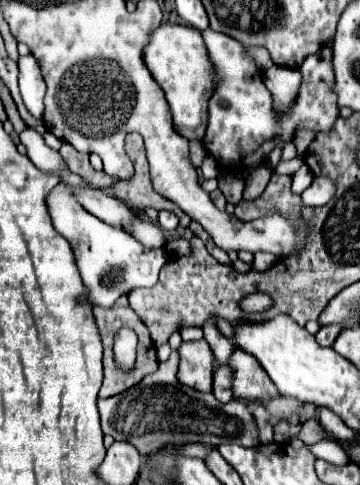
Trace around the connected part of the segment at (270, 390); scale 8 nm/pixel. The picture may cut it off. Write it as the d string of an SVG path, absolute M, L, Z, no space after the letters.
M235 347L229 365L233 371L231 387L239 399L271 399L271 395L277 395L275 385L253 355Z

